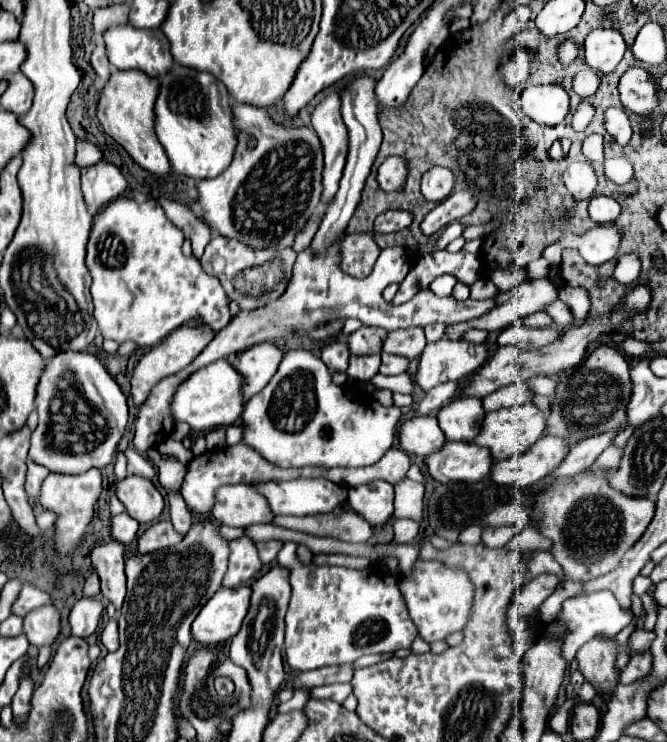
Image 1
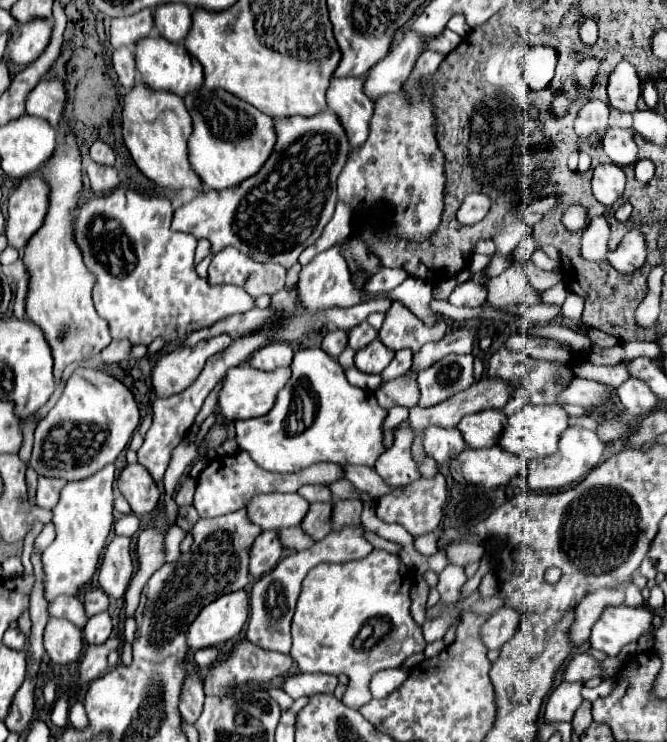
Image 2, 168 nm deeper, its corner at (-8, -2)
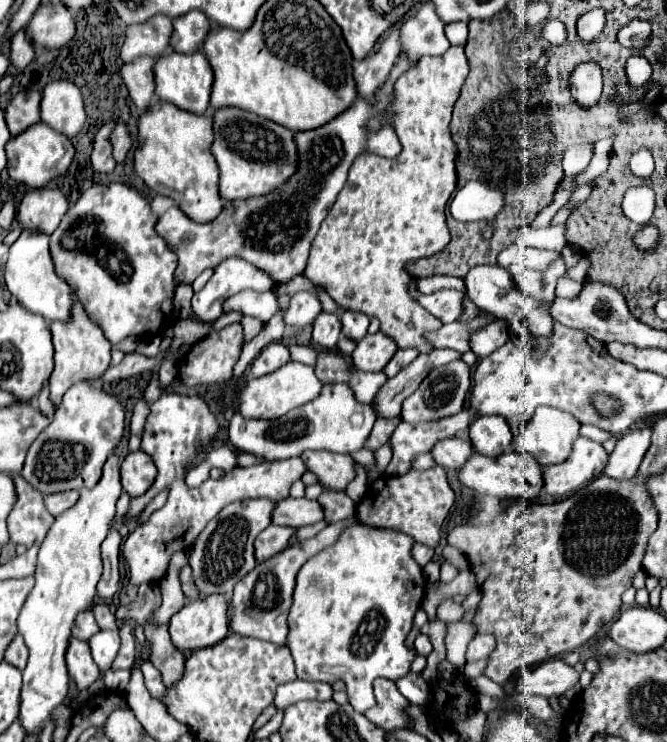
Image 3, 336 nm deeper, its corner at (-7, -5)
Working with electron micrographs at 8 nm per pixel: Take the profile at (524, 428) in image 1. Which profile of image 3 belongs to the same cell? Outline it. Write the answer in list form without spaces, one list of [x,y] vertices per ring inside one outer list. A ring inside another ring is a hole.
[[[541,406],[535,416],[521,428],[521,436],[515,438],[513,448],[519,452],[531,454],[541,466],[551,466],[551,464],[561,464],[567,460],[567,456],[573,450],[573,442],[579,438],[579,428],[581,424],[567,412],[557,410],[557,408],[547,408]]]

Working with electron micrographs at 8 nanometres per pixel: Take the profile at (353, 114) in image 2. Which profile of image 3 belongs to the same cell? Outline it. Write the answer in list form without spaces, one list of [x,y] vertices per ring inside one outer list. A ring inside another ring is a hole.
[[[397,22],[391,28],[389,36],[381,42],[377,52],[371,52],[367,58],[353,62],[357,90],[363,98],[373,100],[375,90],[383,86],[383,82],[387,80],[387,74],[393,68],[399,52],[401,52],[401,24]]]

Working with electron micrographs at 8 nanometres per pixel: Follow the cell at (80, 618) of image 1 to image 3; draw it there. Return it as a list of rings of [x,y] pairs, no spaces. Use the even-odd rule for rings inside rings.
[[[101,630],[99,634],[95,634],[95,638],[89,640],[91,654],[97,666],[101,668],[101,672],[111,670],[111,664],[119,652],[119,644],[121,644],[121,638],[117,630]]]

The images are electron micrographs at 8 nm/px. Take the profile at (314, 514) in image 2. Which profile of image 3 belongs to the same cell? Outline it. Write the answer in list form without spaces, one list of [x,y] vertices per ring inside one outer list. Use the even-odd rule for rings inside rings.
[[[321,484],[321,486],[323,486],[323,492],[321,492],[321,496],[317,500],[323,506],[325,520],[329,524],[345,520],[355,512],[355,502],[347,496],[345,490],[335,490],[335,488],[329,488],[325,484]]]

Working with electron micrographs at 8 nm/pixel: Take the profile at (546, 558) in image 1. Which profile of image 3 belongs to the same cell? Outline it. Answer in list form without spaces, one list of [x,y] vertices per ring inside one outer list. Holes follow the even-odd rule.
[[[445,600],[437,606],[437,618],[443,622],[459,622],[463,618],[463,608],[453,600]]]

